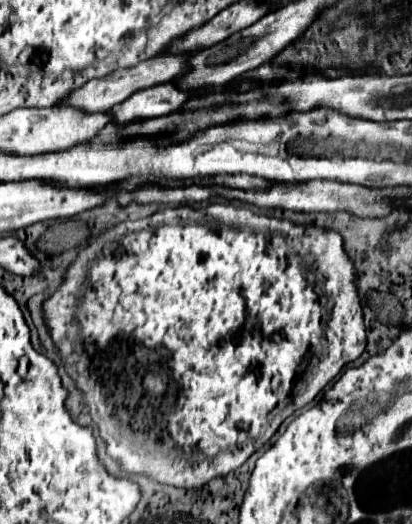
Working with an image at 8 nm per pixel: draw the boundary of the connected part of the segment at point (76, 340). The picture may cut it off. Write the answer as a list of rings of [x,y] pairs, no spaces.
[[[209,204],[207,208],[179,206],[165,208],[141,220],[127,220],[97,234],[83,250],[79,250],[71,268],[65,270],[61,286],[43,304],[43,318],[49,336],[59,350],[65,372],[75,380],[77,390],[83,392],[83,404],[89,406],[89,416],[99,436],[105,440],[107,454],[127,474],[143,474],[159,484],[177,488],[203,488],[213,478],[223,478],[239,468],[257,448],[265,444],[269,424],[279,416],[283,402],[283,420],[295,410],[309,404],[339,372],[357,360],[367,346],[367,328],[363,322],[363,308],[359,290],[355,286],[359,274],[343,246],[343,238],[335,230],[315,226],[299,226],[289,220],[253,214],[247,208],[227,204]]]

